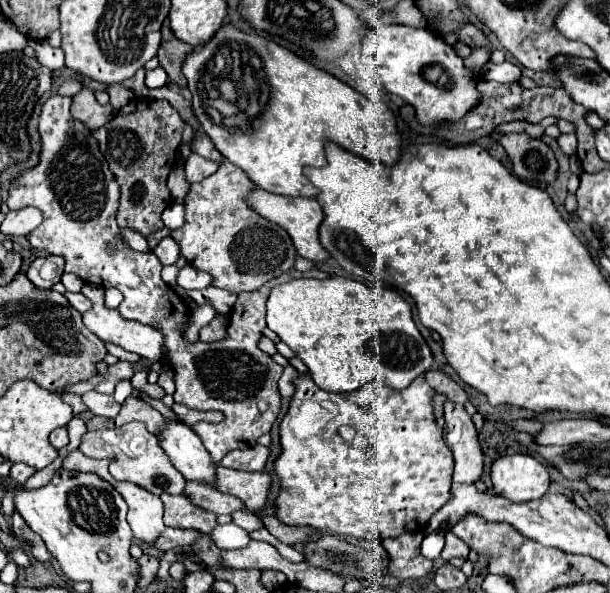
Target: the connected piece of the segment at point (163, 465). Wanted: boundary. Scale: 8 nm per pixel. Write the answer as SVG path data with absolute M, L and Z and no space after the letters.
M126 423L118 427L118 433L116 431L88 431L86 435L82 435L78 451L82 451L86 457L92 457L92 459L118 457L114 463L110 463L110 475L116 481L134 483L152 495L162 495L162 493L180 495L184 491L186 479L182 477L180 471L174 469L166 453L160 449L158 439L146 431L144 423Z

